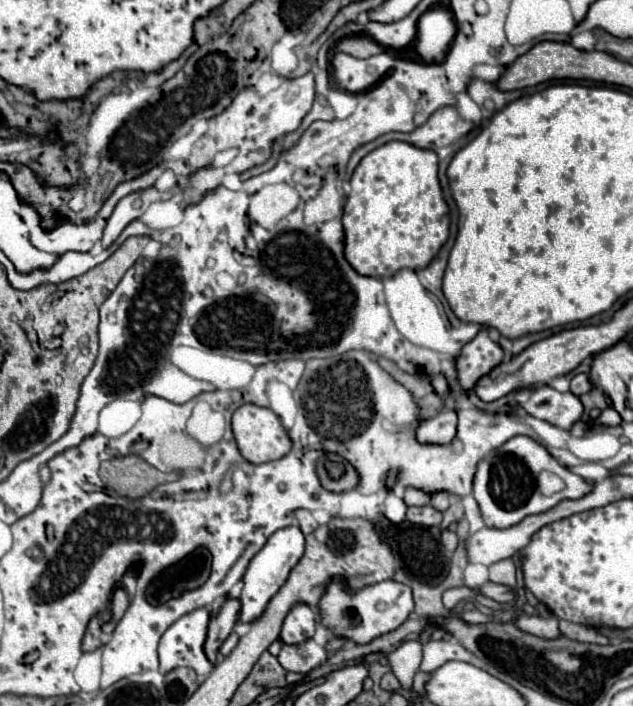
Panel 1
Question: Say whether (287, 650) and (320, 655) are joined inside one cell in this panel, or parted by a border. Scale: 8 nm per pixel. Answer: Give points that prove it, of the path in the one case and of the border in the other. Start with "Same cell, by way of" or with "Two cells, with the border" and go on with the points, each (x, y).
Same cell, by way of (303, 666)

